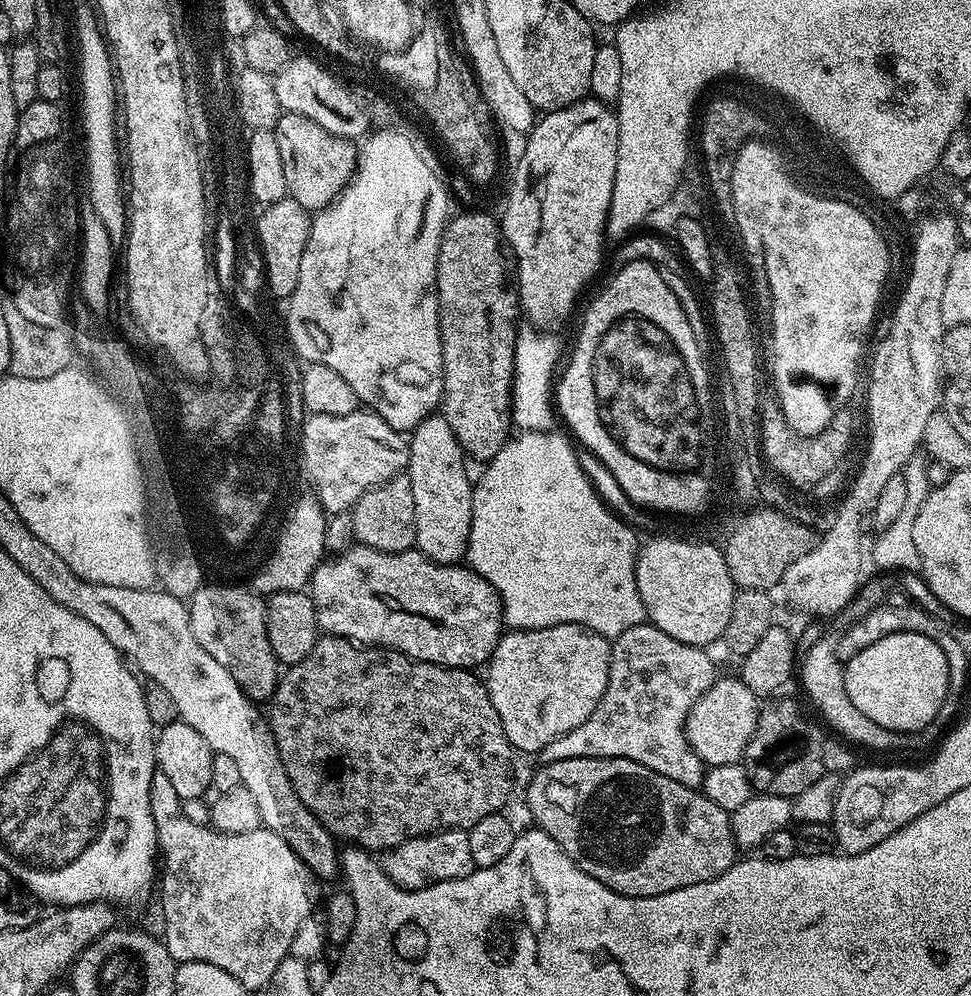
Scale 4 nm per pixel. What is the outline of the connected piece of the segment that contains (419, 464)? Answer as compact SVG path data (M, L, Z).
M433 414L412 429L408 441L410 458L406 474L414 486L414 518L416 519L415 547L428 560L435 564L459 565L468 555L468 539L470 538L470 522L472 521L472 489L473 481L468 481L468 468L464 465L466 454L454 438L454 430L450 430L450 422L442 414Z

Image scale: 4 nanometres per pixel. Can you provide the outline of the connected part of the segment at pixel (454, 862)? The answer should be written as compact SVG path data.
M446 828L442 832L432 832L429 836L410 838L388 849L383 853L382 867L390 882L411 892L419 888L429 888L438 882L461 880L477 869L474 857L470 854L467 831L459 828Z

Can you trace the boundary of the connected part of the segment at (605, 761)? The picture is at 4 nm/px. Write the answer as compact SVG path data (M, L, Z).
M595 756L594 758L566 758L555 760L549 764L541 763L540 769L532 776L528 784L528 812L532 815L531 823L542 829L567 856L590 878L598 878L610 890L623 896L657 896L670 894L670 890L682 890L686 886L694 886L698 882L710 882L718 878L738 859L736 839L732 833L732 818L729 812L722 810L722 806L714 806L710 798L706 798L703 791L682 786L682 782L674 782L674 778L666 778L666 774L658 774L638 762L630 762L630 758L621 756Z

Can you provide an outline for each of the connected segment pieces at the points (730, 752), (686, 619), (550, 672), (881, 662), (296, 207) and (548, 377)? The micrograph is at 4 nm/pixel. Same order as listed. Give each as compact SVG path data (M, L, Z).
M738 678L717 679L690 710L688 720L684 723L684 733L705 765L735 764L743 757L754 734L761 707L761 701Z
M660 536L648 545L639 549L636 557L636 581L638 594L644 603L644 611L651 623L657 624L670 638L678 638L678 642L709 646L716 639L724 636L727 623L730 622L731 608L738 591L732 583L730 574L723 566L723 554L712 542L695 544L692 540L671 540L668 536Z
M559 624L549 628L535 628L529 632L508 630L501 635L498 646L492 651L492 656L486 665L486 671L488 671L486 683L490 694L490 702L494 702L494 710L498 710L498 718L502 722L502 730L506 730L506 738L512 743L513 749L517 753L532 752L532 754L539 754L551 740L566 734L570 730L574 730L574 726L582 726L582 722L586 722L586 718L590 718L590 714L594 714L594 706L598 706L598 702L606 690L611 653L609 637L600 636L589 628L581 628L578 624Z
M917 632L878 638L867 650L853 652L844 672L846 693L854 705L879 726L901 733L920 732L934 722L948 689L946 654L929 636Z
M285 198L267 205L254 221L254 236L260 239L258 252L263 257L264 280L269 293L287 298L298 286L298 274L302 270L302 254L306 254L306 242L310 238L312 216L298 202Z
M528 326L528 329L517 331L516 349L514 350L514 370L512 371L512 423L517 429L529 432L542 432L553 427L554 420L554 376L552 371L561 363L560 348L548 336L543 336L543 331Z

